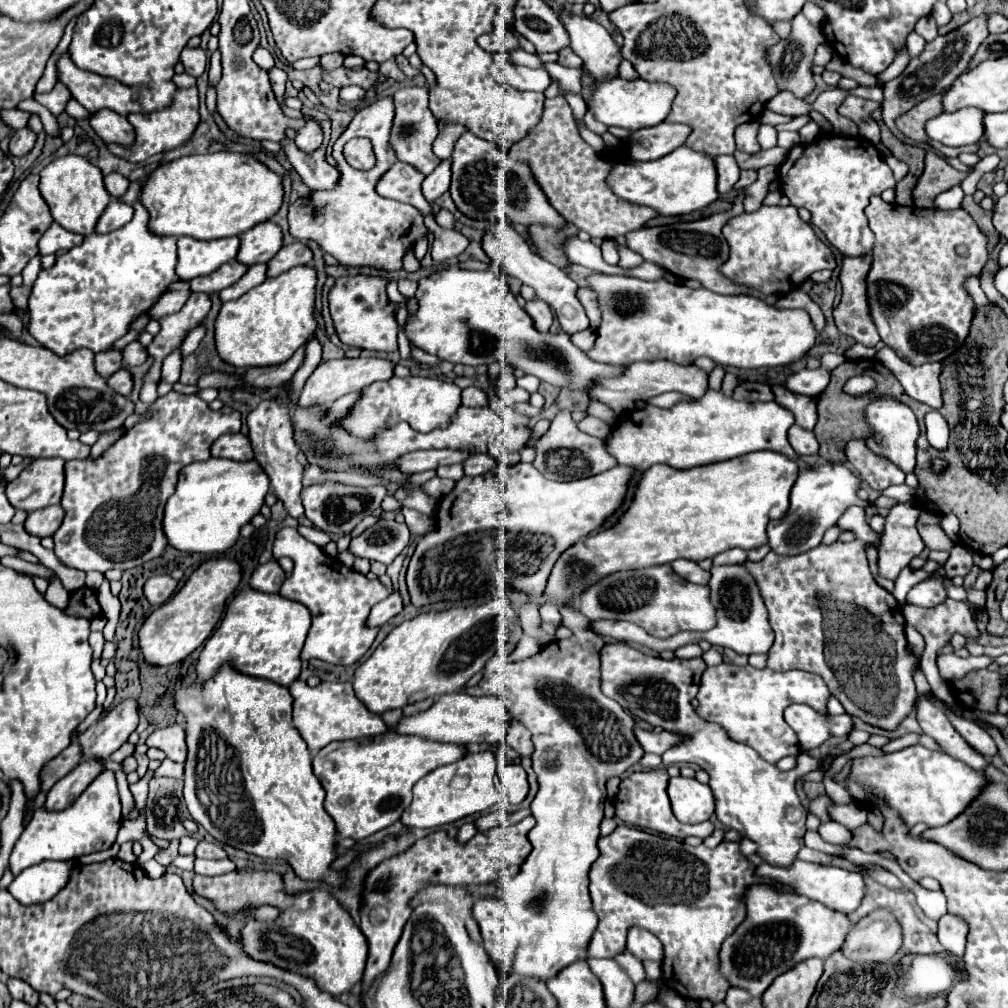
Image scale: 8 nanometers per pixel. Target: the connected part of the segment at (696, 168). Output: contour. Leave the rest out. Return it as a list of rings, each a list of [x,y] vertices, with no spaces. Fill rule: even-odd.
[[[680,146],[668,156],[654,162],[622,160],[614,164],[606,178],[606,184],[622,200],[638,206],[650,206],[662,216],[690,214],[694,210],[702,210],[718,198],[714,158],[700,152],[692,152],[686,146]]]

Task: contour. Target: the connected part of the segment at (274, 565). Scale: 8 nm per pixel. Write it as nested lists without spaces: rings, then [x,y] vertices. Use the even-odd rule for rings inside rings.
[[[276,560],[260,564],[250,576],[250,586],[260,592],[278,592],[282,582],[284,582],[284,570]]]

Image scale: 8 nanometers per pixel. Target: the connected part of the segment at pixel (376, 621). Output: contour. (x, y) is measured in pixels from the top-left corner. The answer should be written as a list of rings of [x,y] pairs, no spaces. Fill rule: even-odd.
[[[390,594],[386,600],[378,602],[372,610],[370,610],[370,616],[366,620],[366,626],[368,628],[374,628],[374,626],[384,626],[390,618],[394,618],[398,612],[402,610],[402,598],[400,594]]]

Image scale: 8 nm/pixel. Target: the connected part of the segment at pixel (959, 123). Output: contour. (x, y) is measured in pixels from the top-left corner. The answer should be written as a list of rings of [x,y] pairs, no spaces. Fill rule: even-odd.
[[[962,108],[954,114],[940,114],[926,122],[926,134],[930,140],[944,146],[966,146],[982,138],[982,116],[978,108]]]

